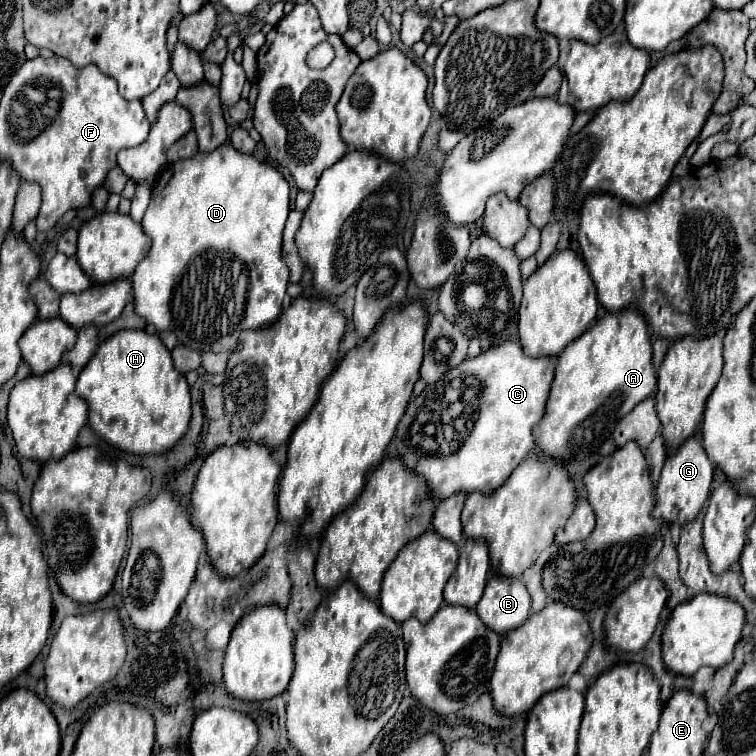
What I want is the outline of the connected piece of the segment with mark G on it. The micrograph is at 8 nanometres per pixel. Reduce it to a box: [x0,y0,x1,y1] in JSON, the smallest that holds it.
[654,435,714,523]

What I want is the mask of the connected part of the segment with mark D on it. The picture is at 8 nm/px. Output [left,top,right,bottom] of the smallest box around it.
[132,143,290,353]

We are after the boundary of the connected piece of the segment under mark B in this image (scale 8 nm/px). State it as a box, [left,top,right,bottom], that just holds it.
[476,577,530,635]

